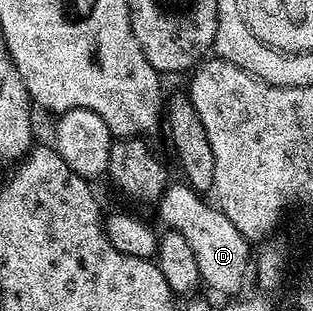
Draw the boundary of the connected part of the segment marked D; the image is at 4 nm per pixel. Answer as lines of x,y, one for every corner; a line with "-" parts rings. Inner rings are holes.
170,184
159,198
161,221
166,230
183,235
183,239
187,239
191,252
199,263
199,275
206,290
209,288
217,293
240,294
244,290
241,288
245,285
245,276
248,273
250,276
251,273
251,243
220,208
212,204
209,206
205,200
202,194
196,193
189,185

